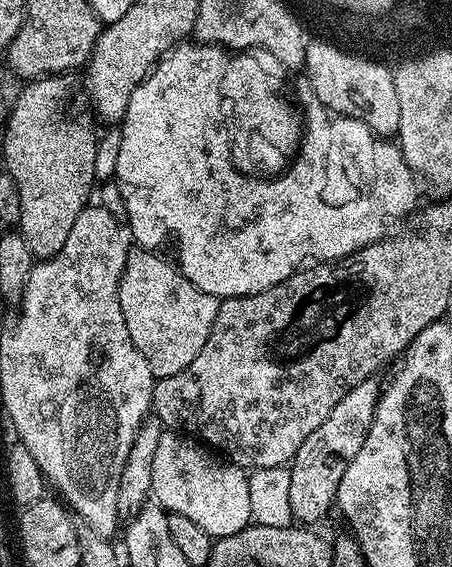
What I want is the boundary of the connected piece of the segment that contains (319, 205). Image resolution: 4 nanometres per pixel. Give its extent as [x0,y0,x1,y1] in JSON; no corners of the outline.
[115,42,421,298]

